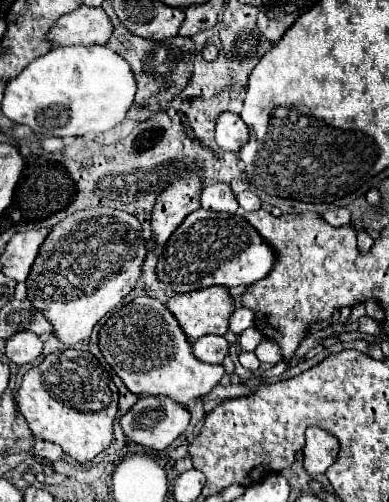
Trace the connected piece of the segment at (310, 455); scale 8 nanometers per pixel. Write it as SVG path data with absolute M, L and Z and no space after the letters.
M315 426L307 430L307 444L303 448L303 466L311 476L325 472L335 462L337 454L339 440L333 434Z

